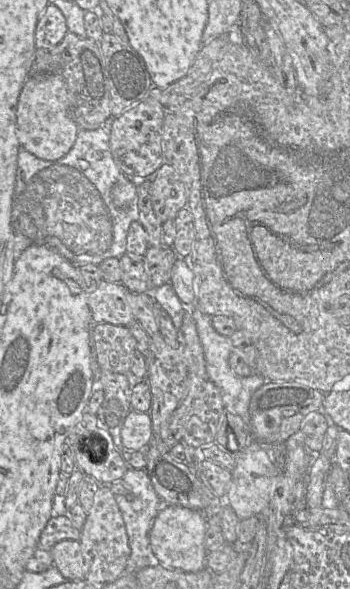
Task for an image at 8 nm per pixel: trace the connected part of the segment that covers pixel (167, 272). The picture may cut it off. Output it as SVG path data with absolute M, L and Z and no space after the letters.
M161 245L147 249L143 261L149 282L154 289L170 282L172 269L178 258L173 247Z

